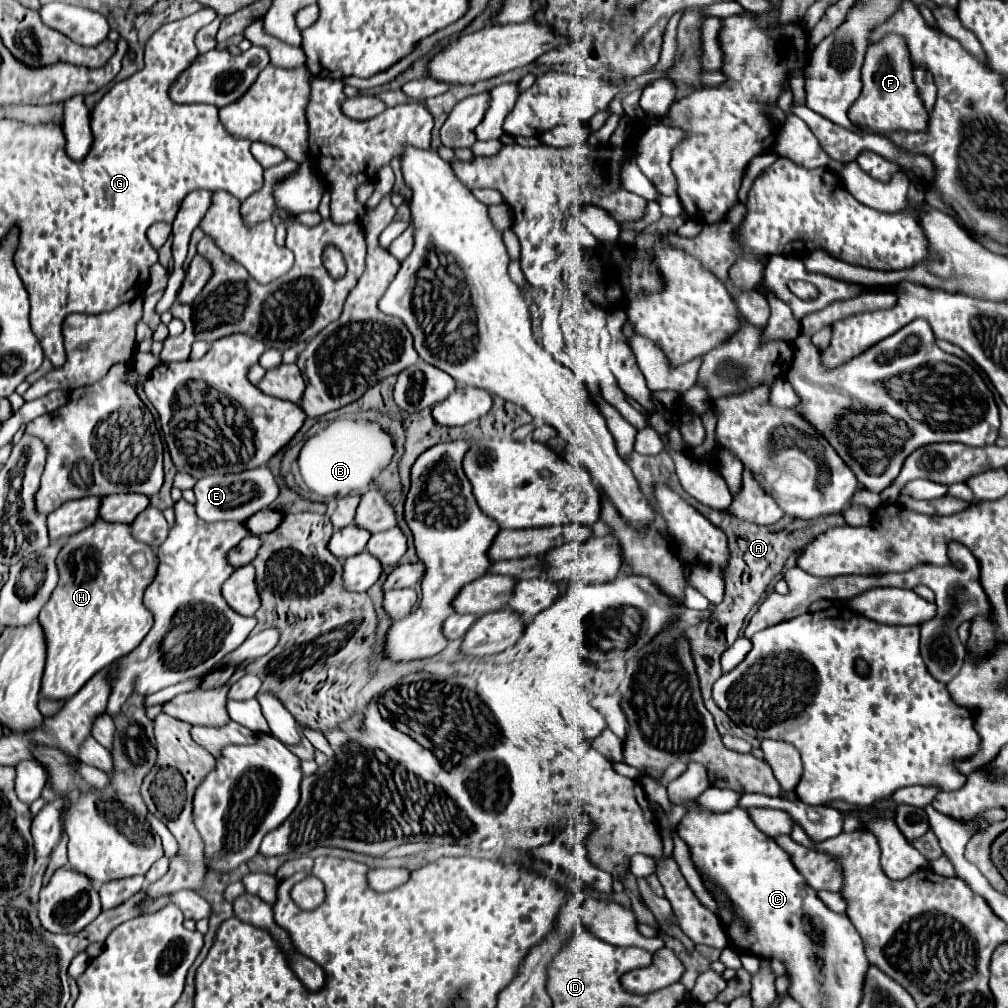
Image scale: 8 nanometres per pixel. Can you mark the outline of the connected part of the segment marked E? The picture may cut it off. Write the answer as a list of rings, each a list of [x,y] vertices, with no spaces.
[[[256,467],[236,475],[206,475],[194,485],[196,515],[204,521],[246,521],[256,511],[266,509],[278,497],[278,485],[268,467]]]

